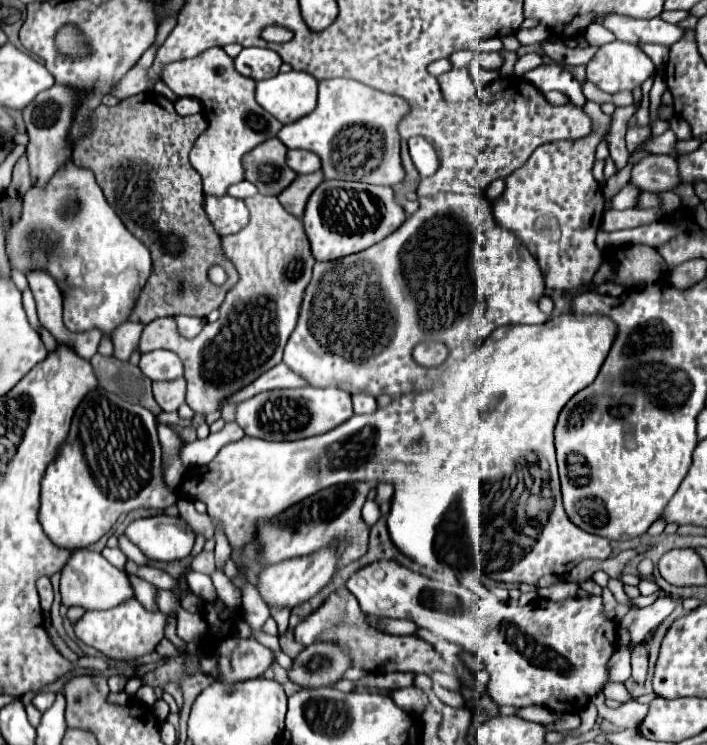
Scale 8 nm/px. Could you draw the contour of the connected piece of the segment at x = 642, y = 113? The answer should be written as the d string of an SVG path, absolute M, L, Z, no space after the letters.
M655 73L652 74L652 76L644 82L644 84L641 86L642 88L642 101L641 106L637 110L636 115L633 115L630 120L628 121L628 127L634 126L634 125L640 125L640 126L648 126L650 123L650 116L649 116L649 92L652 88L653 81L654 81Z

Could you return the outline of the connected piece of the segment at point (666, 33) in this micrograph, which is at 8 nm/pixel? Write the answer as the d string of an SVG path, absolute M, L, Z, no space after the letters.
M606 16L602 24L616 34L618 40L628 44L664 44L672 46L682 38L682 28L664 22L660 16L652 20L636 20L626 16Z

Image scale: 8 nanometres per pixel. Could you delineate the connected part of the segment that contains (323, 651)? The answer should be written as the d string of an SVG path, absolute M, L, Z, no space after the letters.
M310 644L294 658L288 676L302 688L320 688L340 680L346 668L350 664L344 648L338 644Z

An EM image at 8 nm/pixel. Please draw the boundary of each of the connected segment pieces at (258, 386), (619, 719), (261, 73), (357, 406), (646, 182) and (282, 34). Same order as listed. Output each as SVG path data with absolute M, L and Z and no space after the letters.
M280 362L278 366L264 372L260 378L256 378L248 388L242 388L228 402L242 402L260 392L268 392L268 390L276 390L276 388L302 388L302 386L308 386L308 382L302 376L298 376L296 372L292 372L284 362Z
M630 702L630 704L622 704L620 708L612 710L612 708L606 708L602 704L602 708L598 706L598 714L602 718L606 718L608 722L612 722L614 726L620 726L620 728L638 728L640 720L644 718L644 712L646 712L646 704L636 704L636 702Z
M244 48L234 58L236 70L256 82L276 76L280 64L282 64L280 56L274 50L264 50L264 48Z
M354 394L352 402L354 402L354 414L368 414L376 410L376 400L368 394Z
M648 154L632 166L630 184L646 192L664 192L680 184L676 178L676 158L666 154Z
M268 26L262 31L261 37L267 42L288 42L292 40L292 32L282 26Z

